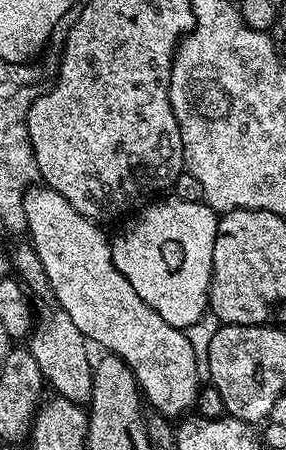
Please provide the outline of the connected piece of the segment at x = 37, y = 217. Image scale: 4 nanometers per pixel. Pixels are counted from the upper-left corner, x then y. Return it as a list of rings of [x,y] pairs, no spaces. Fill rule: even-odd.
[[[44,184],[34,185],[25,191],[23,212],[28,241],[39,256],[39,264],[43,264],[43,272],[47,272],[47,280],[55,292],[58,304],[63,312],[67,312],[67,316],[71,316],[75,328],[79,328],[79,332],[83,332],[83,336],[94,347],[102,346],[102,351],[116,354],[127,363],[142,397],[148,405],[151,404],[149,406],[154,411],[168,418],[188,413],[196,405],[197,393],[201,387],[199,356],[196,356],[187,334],[167,323],[145,300],[140,299],[127,278],[115,268],[110,235],[105,235],[94,219],[75,212],[75,208],[71,208],[71,204],[67,204],[59,192],[50,190]]]

